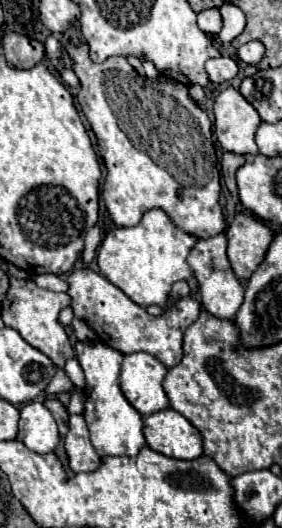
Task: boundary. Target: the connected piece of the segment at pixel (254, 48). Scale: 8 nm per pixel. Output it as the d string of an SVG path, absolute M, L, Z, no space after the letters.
M252 40L252 42L244 44L244 46L240 46L236 50L236 56L238 56L240 62L250 64L250 66L256 66L260 62L260 58L264 56L264 46L258 40Z

